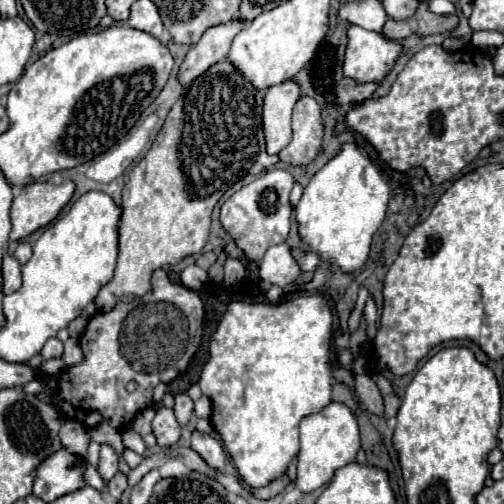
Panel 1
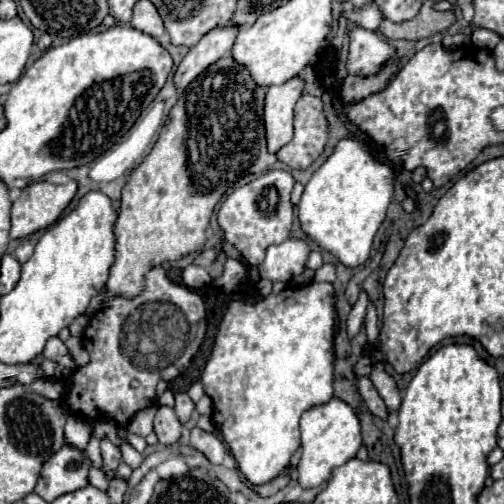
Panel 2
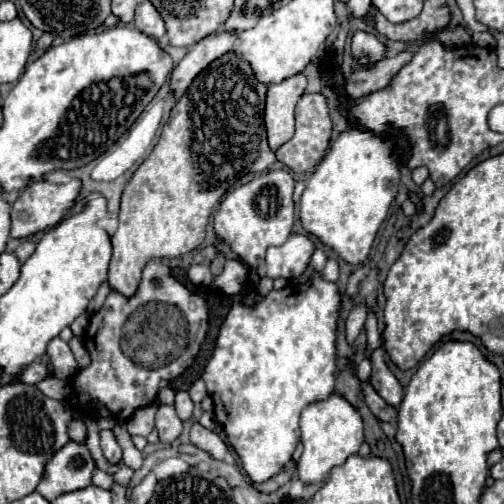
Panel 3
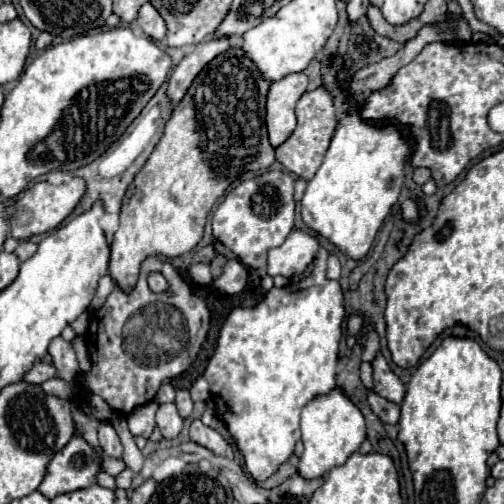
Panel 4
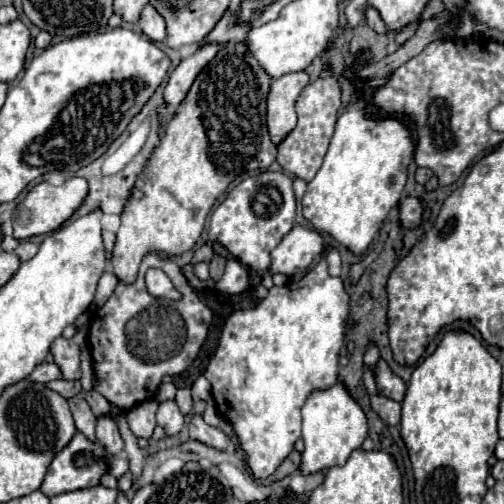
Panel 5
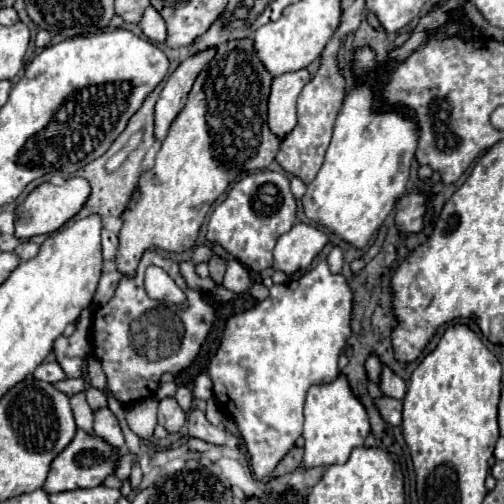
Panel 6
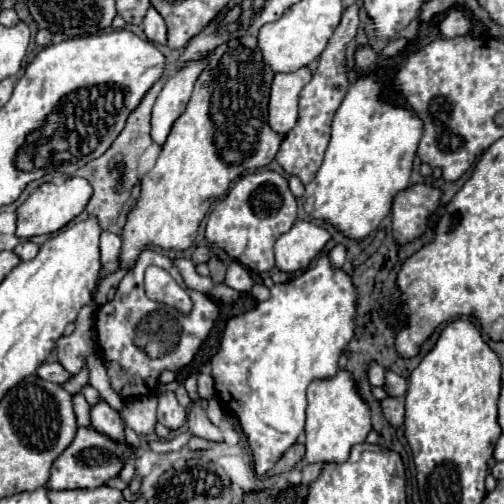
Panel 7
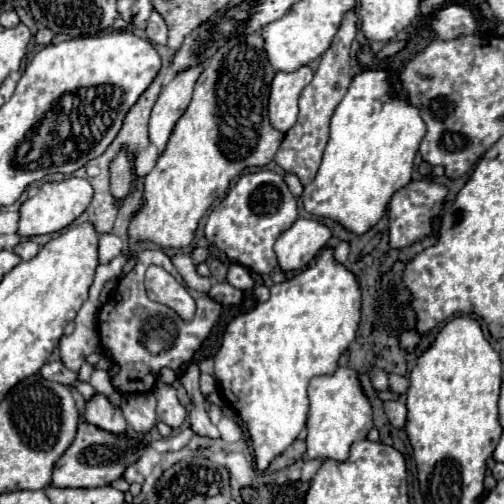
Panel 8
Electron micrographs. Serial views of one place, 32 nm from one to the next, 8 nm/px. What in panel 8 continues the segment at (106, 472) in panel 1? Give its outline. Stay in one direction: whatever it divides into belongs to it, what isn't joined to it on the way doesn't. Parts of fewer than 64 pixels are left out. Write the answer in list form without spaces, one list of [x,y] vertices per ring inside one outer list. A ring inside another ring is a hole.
[[[96,392],[92,398],[86,400],[84,418],[88,422],[96,424],[98,428],[104,428],[114,434],[124,434],[126,426],[128,426],[120,406],[114,406],[114,402],[102,392]]]

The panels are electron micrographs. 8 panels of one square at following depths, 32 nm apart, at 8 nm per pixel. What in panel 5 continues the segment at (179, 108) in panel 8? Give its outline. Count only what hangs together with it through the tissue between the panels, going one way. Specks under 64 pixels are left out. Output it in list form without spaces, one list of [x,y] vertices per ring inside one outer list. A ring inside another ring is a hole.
[[[204,44],[200,46],[192,56],[184,58],[176,70],[170,74],[168,84],[164,88],[164,102],[158,108],[158,122],[160,122],[160,134],[164,134],[166,124],[174,118],[178,106],[184,102],[192,82],[196,80],[196,76],[200,74],[200,70],[216,56],[216,52],[220,50],[218,44]]]

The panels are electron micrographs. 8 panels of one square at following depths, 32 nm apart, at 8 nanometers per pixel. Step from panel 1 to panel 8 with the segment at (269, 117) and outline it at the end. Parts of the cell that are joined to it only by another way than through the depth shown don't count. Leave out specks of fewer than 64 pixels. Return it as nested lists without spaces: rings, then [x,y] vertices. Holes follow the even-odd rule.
[[[302,66],[294,72],[276,72],[272,80],[272,92],[270,92],[270,104],[268,114],[270,122],[276,130],[288,132],[292,124],[296,124],[298,116],[298,96],[314,78],[314,72],[310,66]]]

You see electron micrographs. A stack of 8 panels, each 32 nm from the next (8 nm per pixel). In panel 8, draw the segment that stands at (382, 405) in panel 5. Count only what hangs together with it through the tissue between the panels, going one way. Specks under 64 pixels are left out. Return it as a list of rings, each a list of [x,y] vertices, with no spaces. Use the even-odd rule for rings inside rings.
[[[390,400],[384,404],[384,410],[386,410],[386,416],[390,420],[392,426],[396,428],[404,428],[406,426],[406,418],[408,418],[408,410],[406,410],[406,404],[400,402],[400,400]]]

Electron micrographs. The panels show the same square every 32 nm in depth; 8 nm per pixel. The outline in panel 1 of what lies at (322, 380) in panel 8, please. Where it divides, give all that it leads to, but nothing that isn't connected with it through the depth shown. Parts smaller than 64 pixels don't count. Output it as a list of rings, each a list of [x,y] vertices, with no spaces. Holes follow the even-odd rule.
[[[330,402],[326,408],[306,416],[300,422],[300,458],[296,486],[302,492],[312,492],[328,484],[334,476],[334,470],[352,462],[358,450],[360,450],[360,432],[352,410],[340,402]]]

